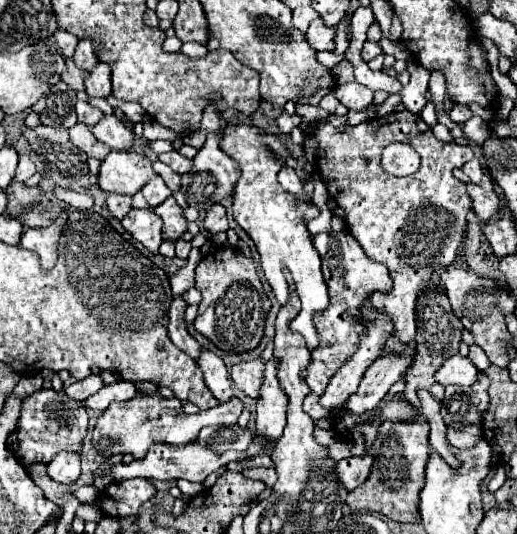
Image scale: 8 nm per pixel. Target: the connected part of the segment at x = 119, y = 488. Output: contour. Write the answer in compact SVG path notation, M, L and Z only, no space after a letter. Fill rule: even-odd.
M128 479L120 483L112 483L106 491L102 491L100 507L110 517L134 517L138 509L156 495L156 489L146 479Z

